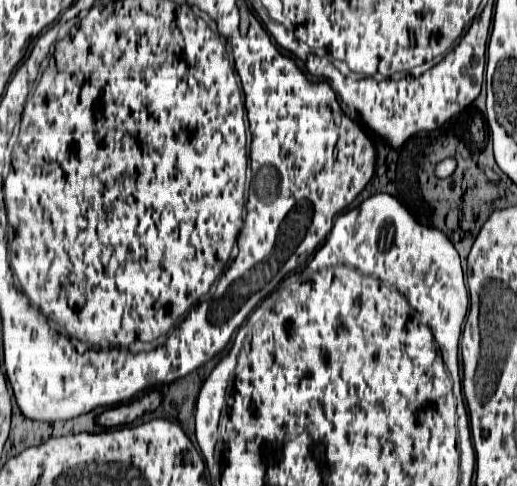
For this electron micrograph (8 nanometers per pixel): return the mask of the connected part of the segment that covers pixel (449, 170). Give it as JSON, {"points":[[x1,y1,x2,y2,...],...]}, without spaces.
{"points":[[445,158,443,162,437,164,435,174,437,174,439,178,447,178,447,176,451,176,451,174,455,172,455,168,457,168,457,160,455,160,455,158]]}

